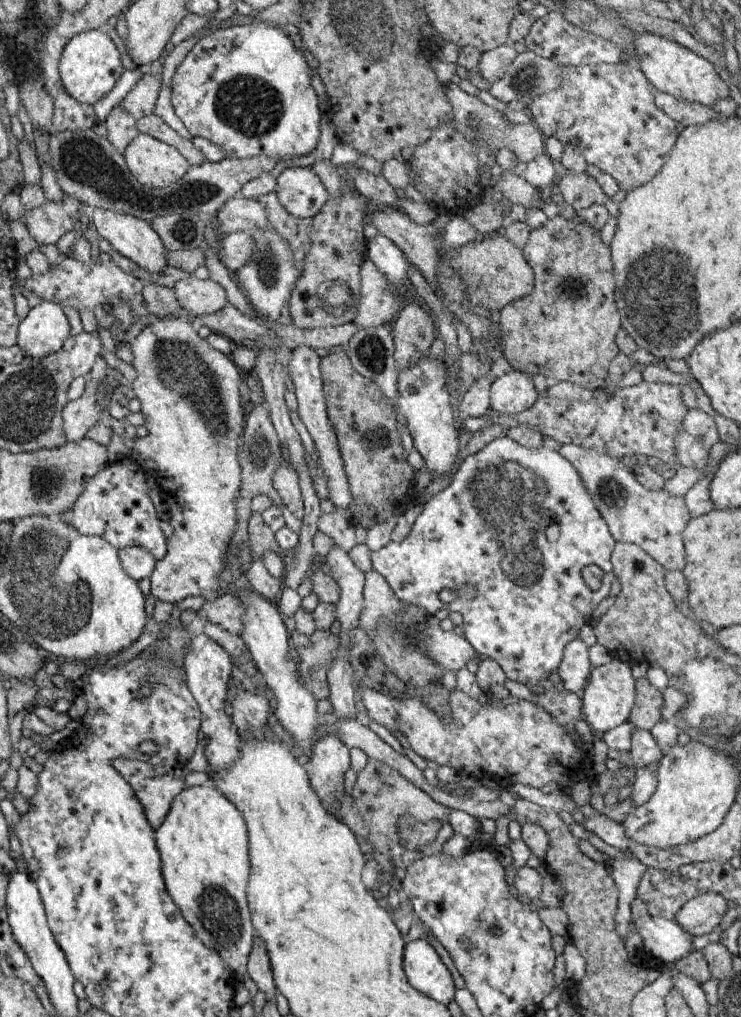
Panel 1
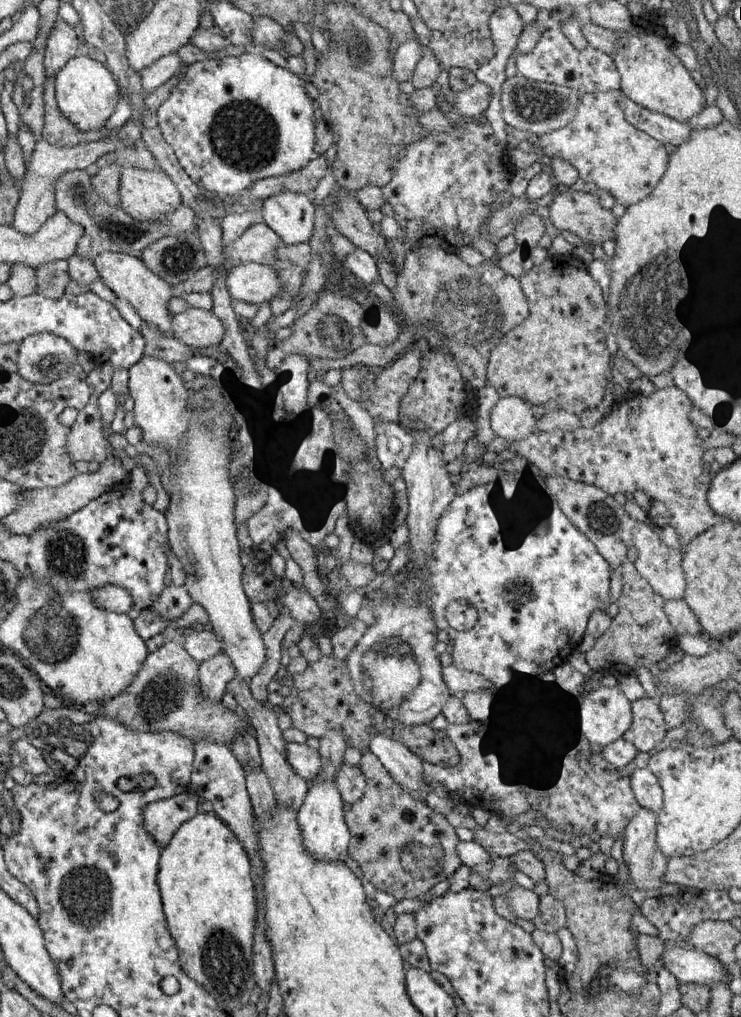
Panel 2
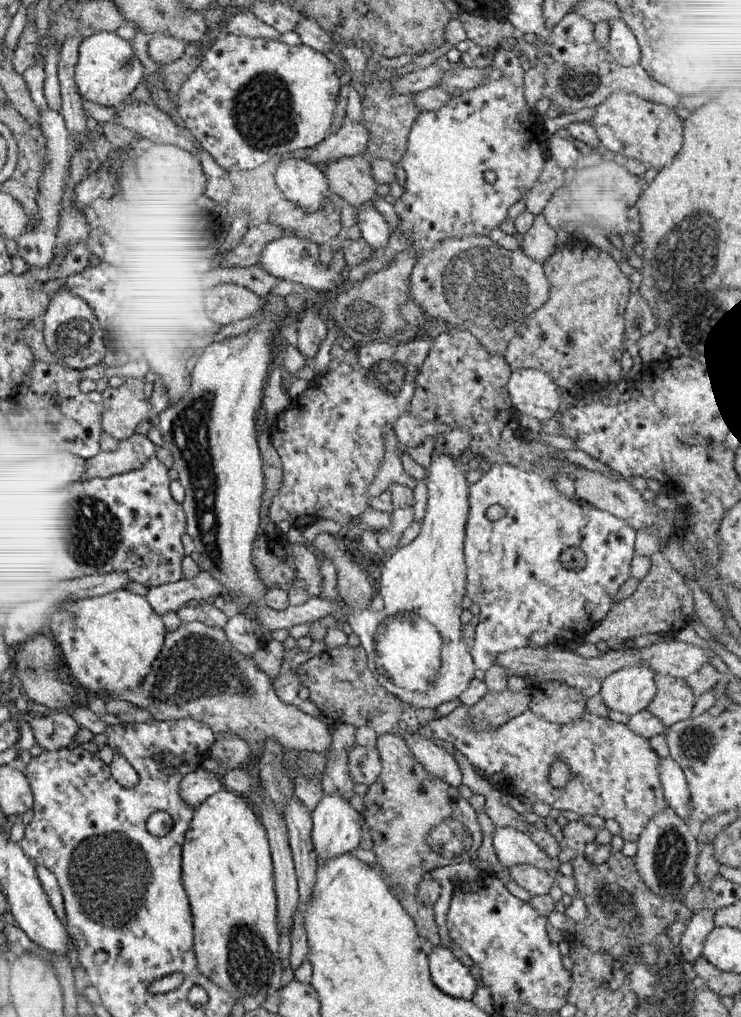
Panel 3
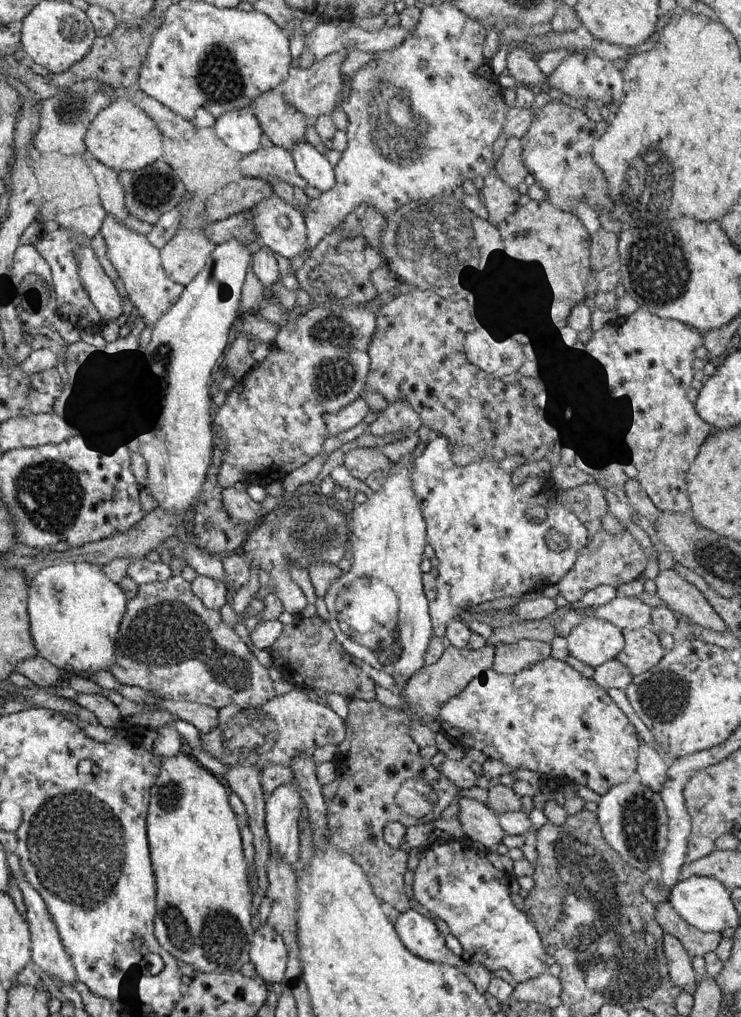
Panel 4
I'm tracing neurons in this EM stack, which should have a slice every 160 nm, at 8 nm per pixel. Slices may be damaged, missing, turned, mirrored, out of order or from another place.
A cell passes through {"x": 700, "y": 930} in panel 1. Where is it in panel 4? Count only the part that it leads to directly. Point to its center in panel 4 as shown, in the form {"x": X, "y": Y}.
{"x": 732, "y": 868}

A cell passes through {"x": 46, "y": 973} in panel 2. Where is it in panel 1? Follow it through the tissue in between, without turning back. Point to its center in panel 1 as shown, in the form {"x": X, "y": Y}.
{"x": 28, "y": 920}

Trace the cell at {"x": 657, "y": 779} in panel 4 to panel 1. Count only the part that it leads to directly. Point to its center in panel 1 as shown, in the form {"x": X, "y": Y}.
{"x": 647, "y": 754}

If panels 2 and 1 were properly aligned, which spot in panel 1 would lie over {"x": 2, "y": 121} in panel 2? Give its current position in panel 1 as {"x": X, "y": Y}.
{"x": 16, "y": 89}

